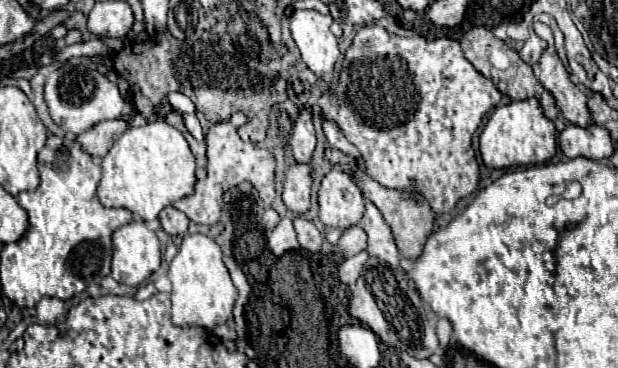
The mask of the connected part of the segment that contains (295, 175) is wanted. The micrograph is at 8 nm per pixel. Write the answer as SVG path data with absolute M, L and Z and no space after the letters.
M294 162L292 166L286 168L282 200L292 212L308 212L310 210L310 206L312 206L312 202L310 202L312 176L314 176L312 164Z

